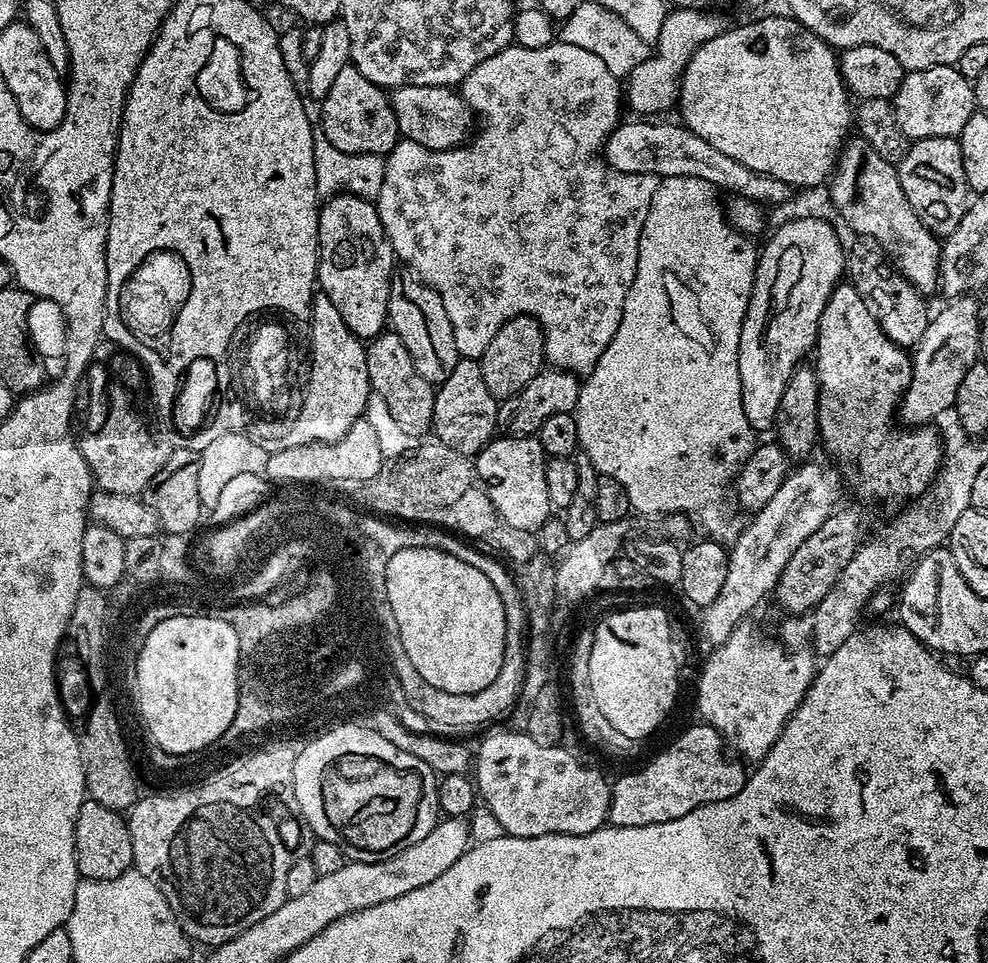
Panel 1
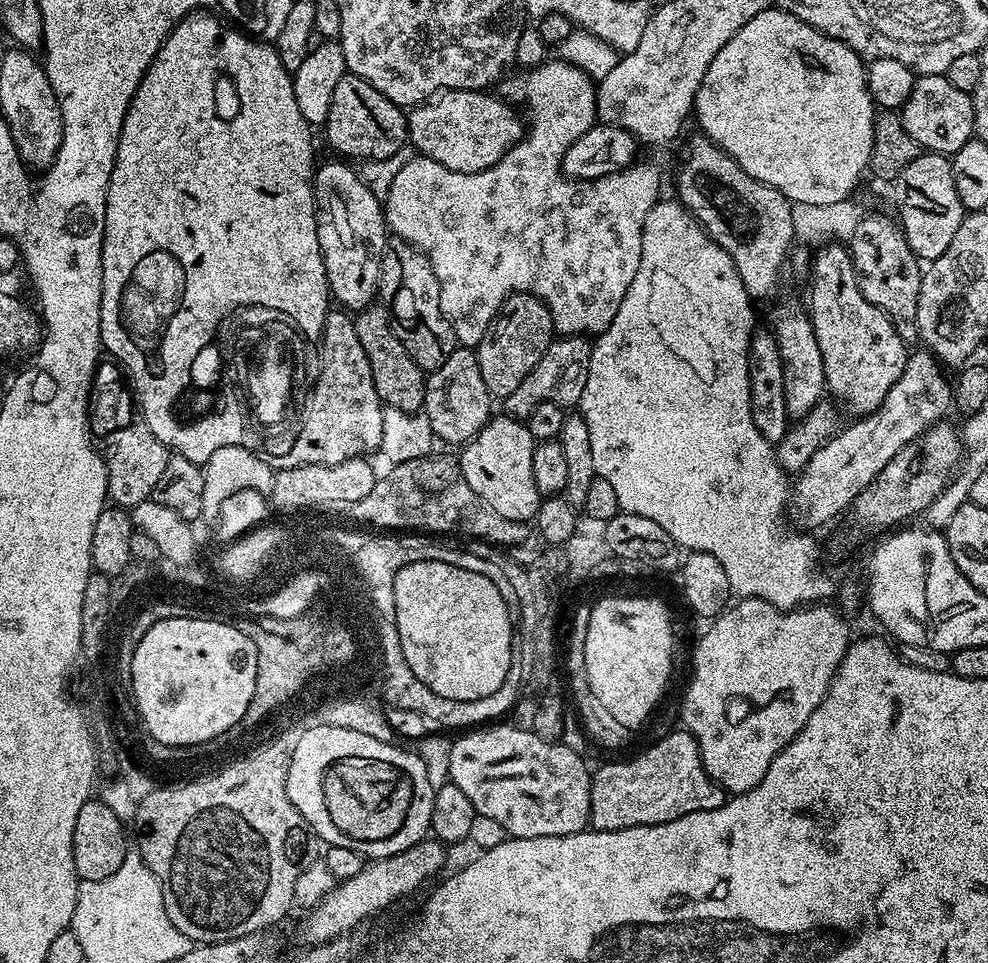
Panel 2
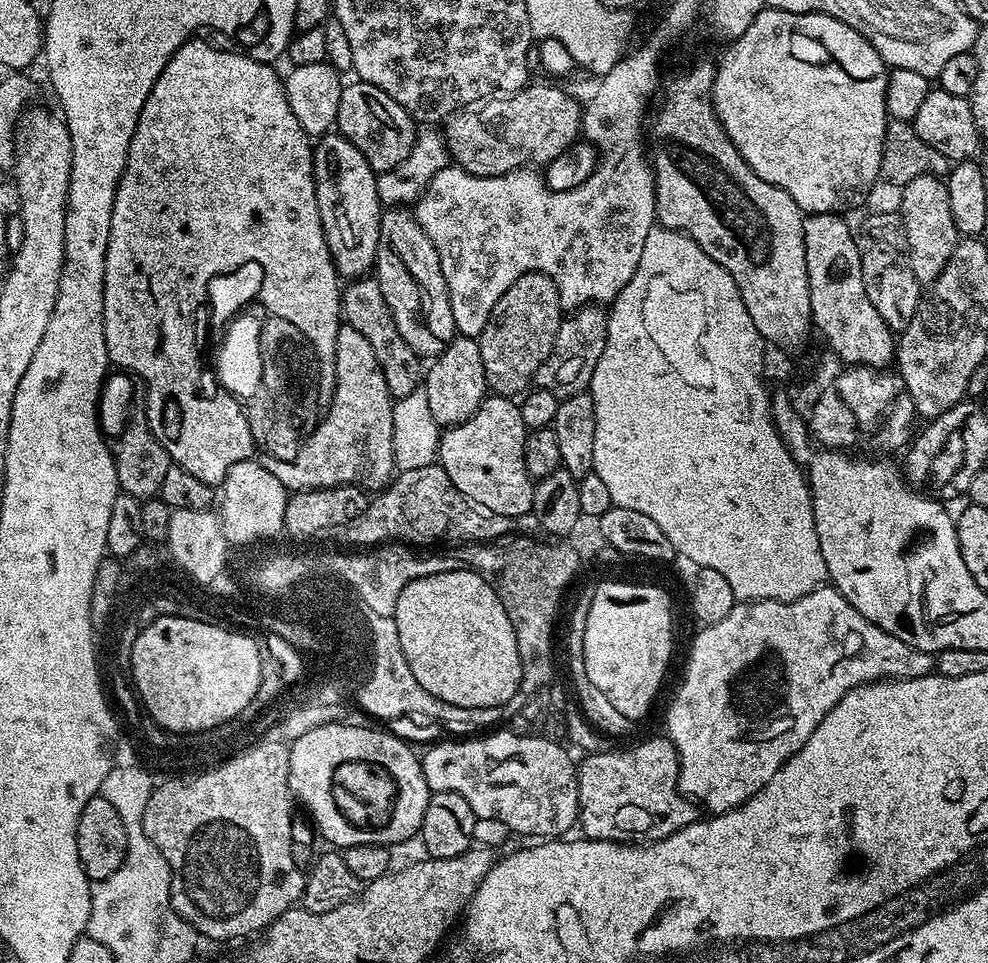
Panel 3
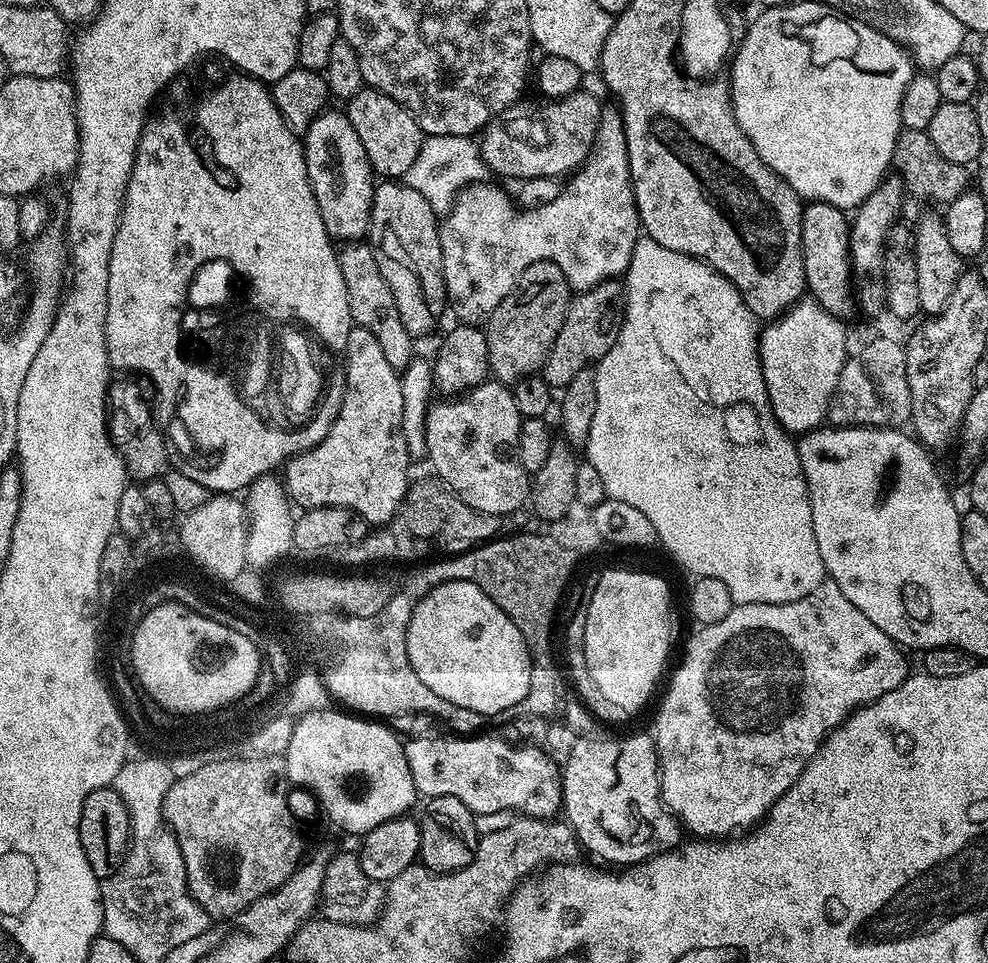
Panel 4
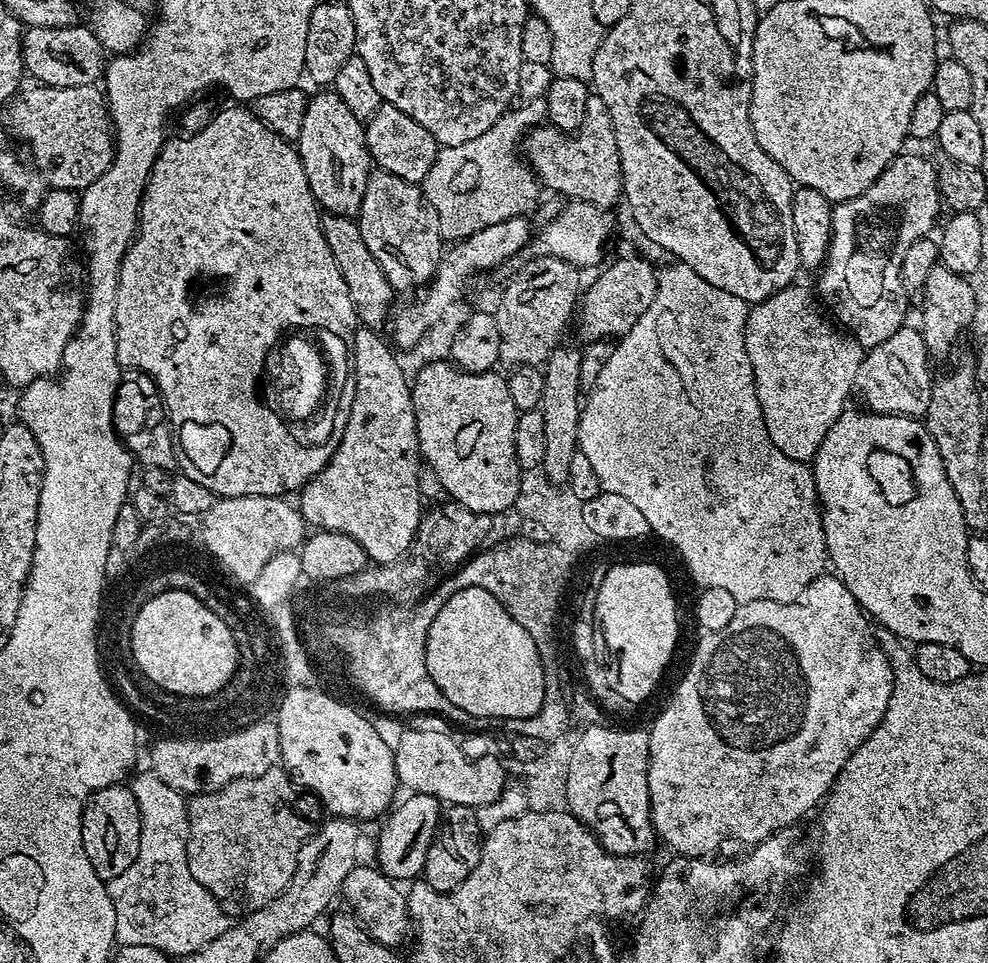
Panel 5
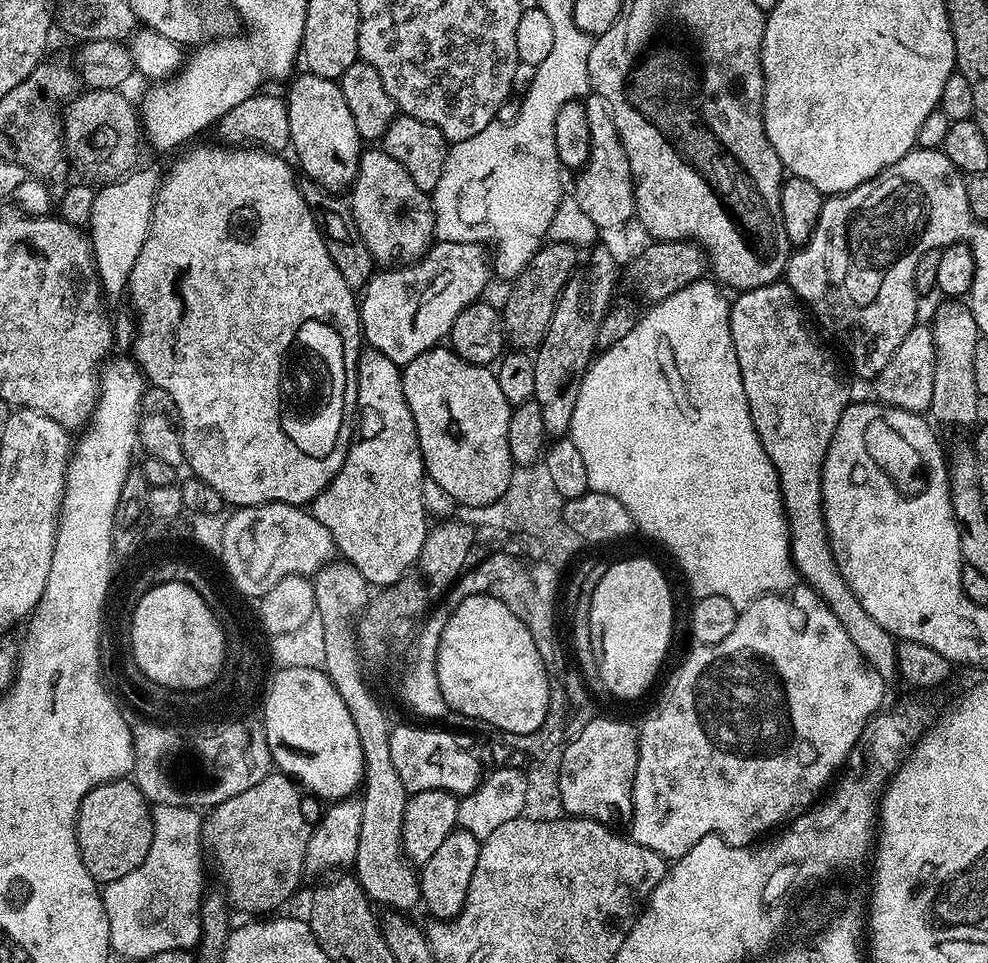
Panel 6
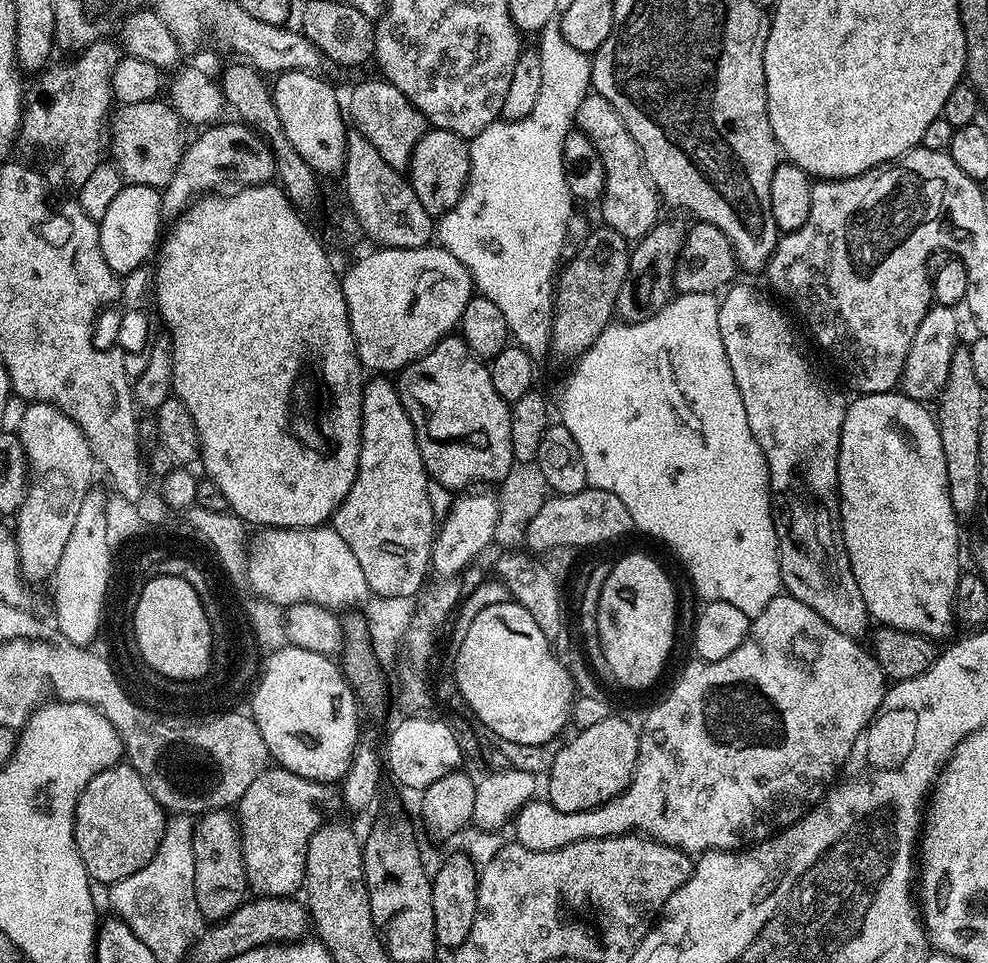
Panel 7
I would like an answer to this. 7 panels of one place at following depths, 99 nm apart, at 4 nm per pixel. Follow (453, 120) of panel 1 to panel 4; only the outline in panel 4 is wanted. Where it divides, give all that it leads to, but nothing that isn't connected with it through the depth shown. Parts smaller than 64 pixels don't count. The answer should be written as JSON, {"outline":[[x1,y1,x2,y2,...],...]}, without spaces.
{"outline":[[587,90,562,100,535,99,510,105,500,115,493,116,482,130,478,140,480,156,489,173,497,172,519,182,547,176,561,178,570,175,575,168,583,169,598,134,601,101,596,101]]}

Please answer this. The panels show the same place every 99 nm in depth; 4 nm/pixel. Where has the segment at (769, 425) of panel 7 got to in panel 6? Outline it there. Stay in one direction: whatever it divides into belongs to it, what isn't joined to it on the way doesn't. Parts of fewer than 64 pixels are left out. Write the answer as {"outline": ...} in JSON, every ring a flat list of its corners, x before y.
{"outline":[[777,282,750,288,737,296,740,297,733,299,728,309,730,334,734,338,734,350,738,354,738,370,742,370,742,386,746,386,746,402,750,406,754,430,758,430,758,438,770,462,774,462,774,470,780,479,780,497,788,517,788,540,792,543,792,566,799,579,804,580,807,587,814,589,830,606,830,610,834,610,834,614,850,634,850,640,854,642,854,646,858,646,858,650,875,672,885,678,895,677,898,641,885,628,878,626,878,622,874,622,870,614,866,614,862,602,858,602,854,590,850,590,846,578,842,578,840,567,832,553,832,545,828,543,828,527,824,521,822,468,826,462,828,447,834,438,834,430,838,430,844,407,850,402,848,384,840,373,840,364,828,353,827,346,820,344,819,338,812,333,813,325,788,283]]}

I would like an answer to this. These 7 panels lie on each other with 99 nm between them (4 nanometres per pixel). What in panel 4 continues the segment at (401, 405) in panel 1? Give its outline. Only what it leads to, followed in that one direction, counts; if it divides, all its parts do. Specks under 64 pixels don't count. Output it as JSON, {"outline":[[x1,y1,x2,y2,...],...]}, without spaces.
{"outline":[[345,243,337,251,336,257,342,270,342,282,346,282,346,298,350,302,353,325,370,330,370,334,378,338,378,346,389,360,390,366,394,366,396,372,402,373,414,357,412,350,414,338,408,333,406,326,402,326,402,314,398,314,398,302,394,302,394,294,390,294,390,286,386,278,382,278,382,270,378,270,378,262,374,258,371,243]]}

